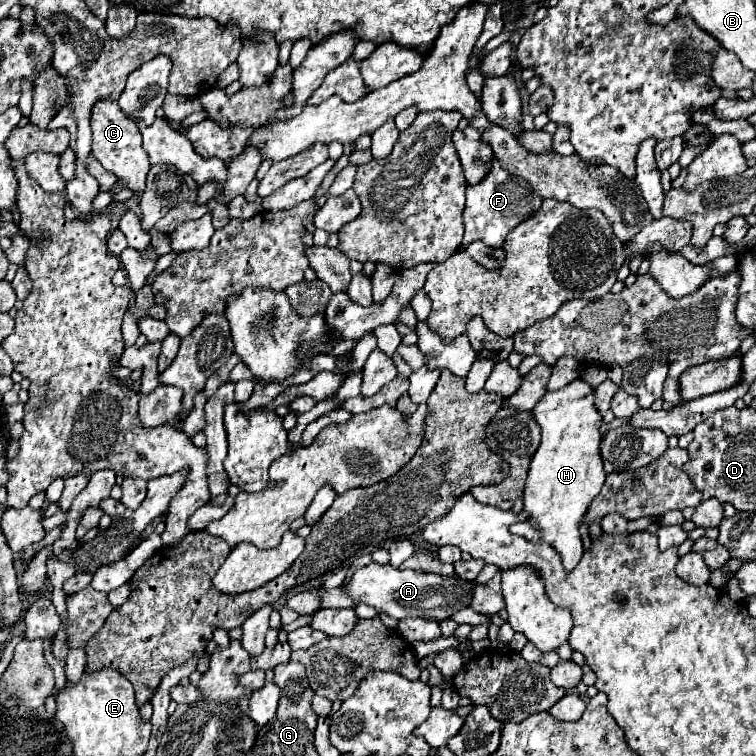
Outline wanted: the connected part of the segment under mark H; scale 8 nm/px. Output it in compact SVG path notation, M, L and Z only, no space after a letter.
M575 379L559 391L547 393L533 409L541 425L541 445L535 451L523 491L523 511L527 519L511 525L511 533L535 543L549 543L561 555L565 571L572 571L585 553L579 523L595 495L605 483L605 471L599 455L603 417L593 405L593 387Z

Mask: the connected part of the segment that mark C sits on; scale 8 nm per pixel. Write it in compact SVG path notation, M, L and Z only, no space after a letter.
M99 101L93 105L91 111L91 131L93 131L93 155L97 161L111 173L115 173L119 179L127 183L129 189L133 189L137 195L143 193L145 177L149 171L149 159L147 153L141 147L141 135L135 123L121 111L117 101Z

